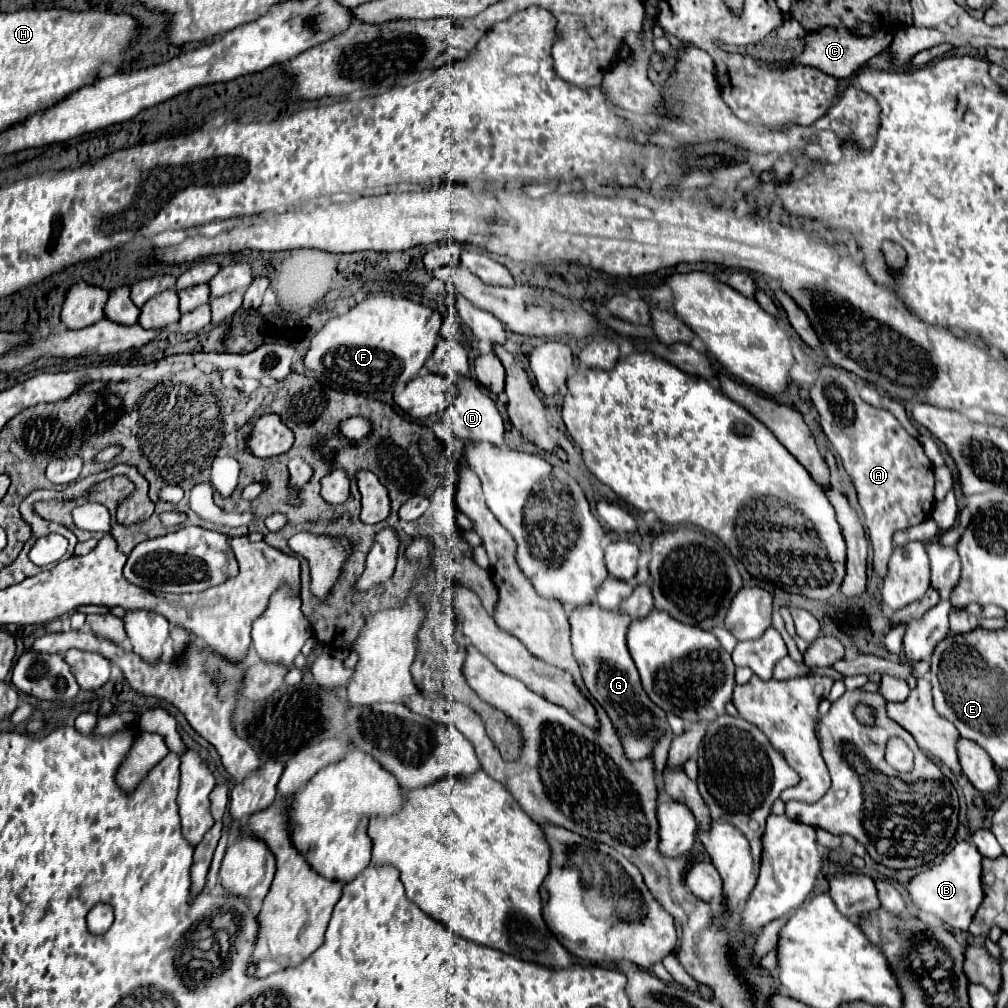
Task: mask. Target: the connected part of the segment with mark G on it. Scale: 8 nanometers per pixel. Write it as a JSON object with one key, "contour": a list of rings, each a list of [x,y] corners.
{"contour":[[[597,603],[573,607],[569,613],[573,655],[581,667],[581,675],[589,693],[609,713],[619,737],[625,745],[625,755],[651,755],[655,741],[669,729],[665,711],[657,707],[641,687],[637,667],[627,649],[627,627],[631,617],[621,611],[605,611]]]}

